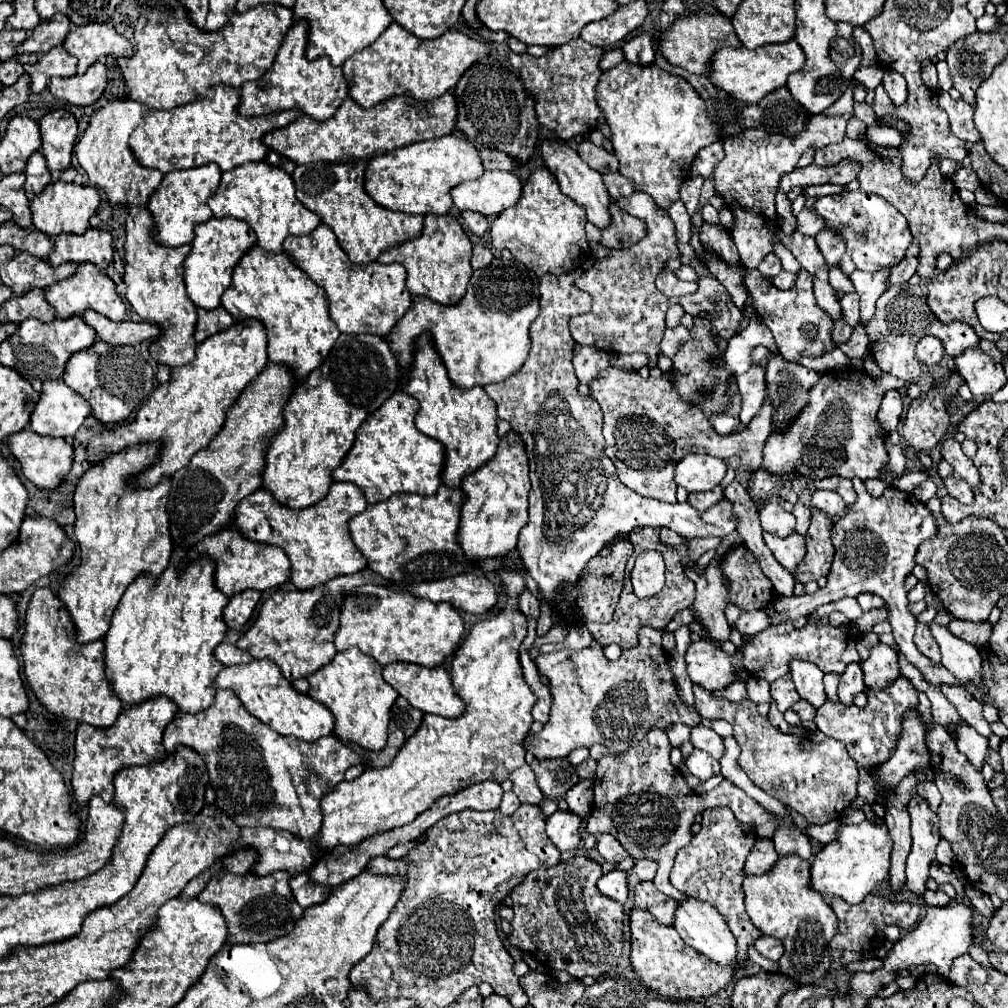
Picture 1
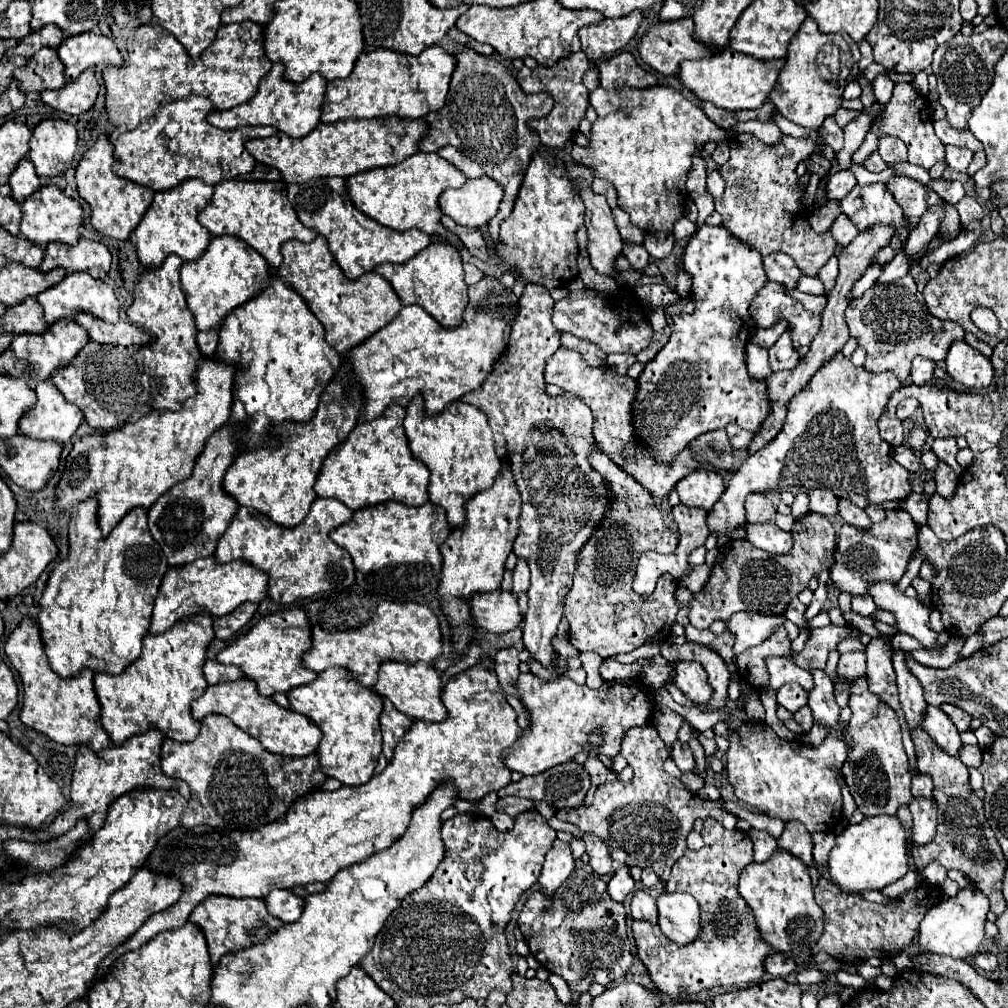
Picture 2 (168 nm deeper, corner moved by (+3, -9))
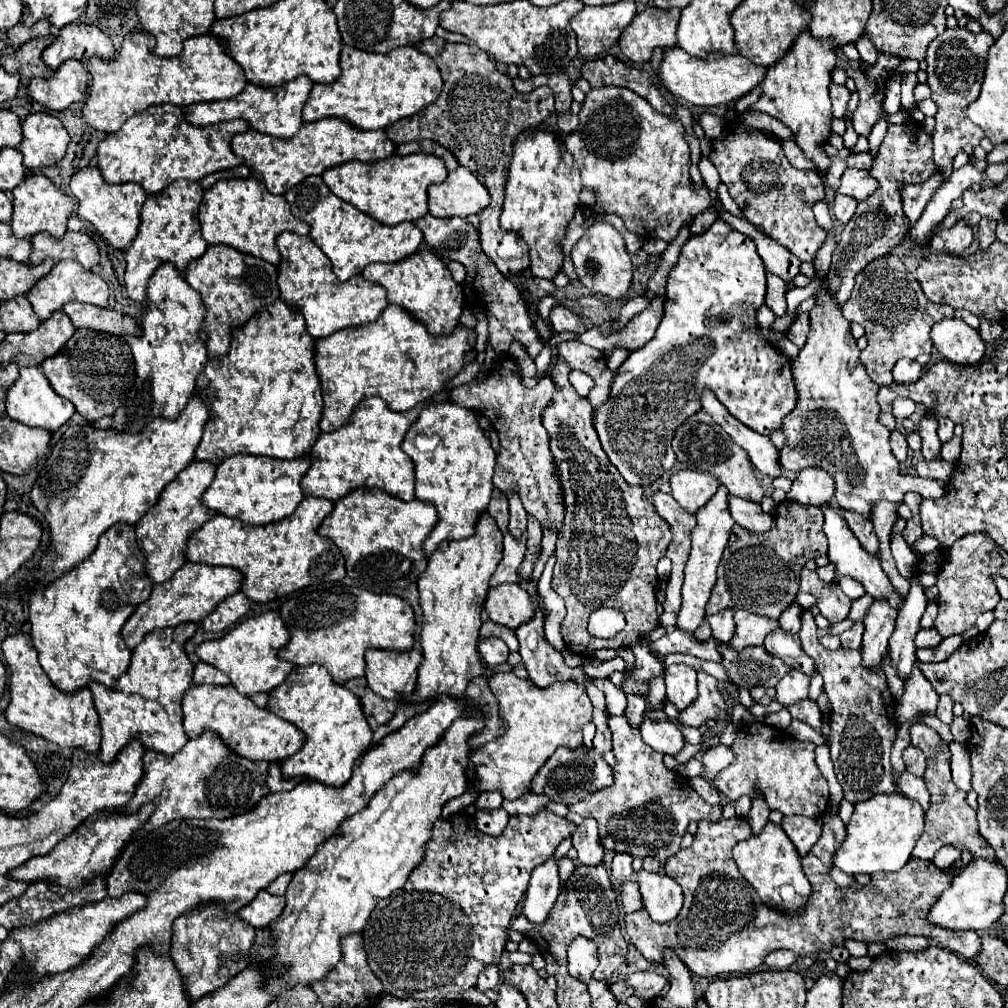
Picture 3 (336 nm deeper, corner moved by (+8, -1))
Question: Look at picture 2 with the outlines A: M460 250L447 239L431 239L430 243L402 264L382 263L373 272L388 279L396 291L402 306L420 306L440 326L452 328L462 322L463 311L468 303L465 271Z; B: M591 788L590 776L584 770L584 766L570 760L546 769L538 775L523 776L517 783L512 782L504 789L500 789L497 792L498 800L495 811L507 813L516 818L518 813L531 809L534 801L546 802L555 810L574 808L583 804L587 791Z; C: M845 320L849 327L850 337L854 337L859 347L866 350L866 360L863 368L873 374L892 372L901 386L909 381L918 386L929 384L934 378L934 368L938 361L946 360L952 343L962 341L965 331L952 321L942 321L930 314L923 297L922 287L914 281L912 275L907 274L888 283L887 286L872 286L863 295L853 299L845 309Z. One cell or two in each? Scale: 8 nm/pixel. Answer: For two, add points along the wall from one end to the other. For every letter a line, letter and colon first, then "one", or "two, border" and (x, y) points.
A: one
B: two, border (498, 798), (509, 794), (533, 801)
C: two, border (935, 363), (931, 358), (918, 355), (911, 363), (909, 370), (910, 380)

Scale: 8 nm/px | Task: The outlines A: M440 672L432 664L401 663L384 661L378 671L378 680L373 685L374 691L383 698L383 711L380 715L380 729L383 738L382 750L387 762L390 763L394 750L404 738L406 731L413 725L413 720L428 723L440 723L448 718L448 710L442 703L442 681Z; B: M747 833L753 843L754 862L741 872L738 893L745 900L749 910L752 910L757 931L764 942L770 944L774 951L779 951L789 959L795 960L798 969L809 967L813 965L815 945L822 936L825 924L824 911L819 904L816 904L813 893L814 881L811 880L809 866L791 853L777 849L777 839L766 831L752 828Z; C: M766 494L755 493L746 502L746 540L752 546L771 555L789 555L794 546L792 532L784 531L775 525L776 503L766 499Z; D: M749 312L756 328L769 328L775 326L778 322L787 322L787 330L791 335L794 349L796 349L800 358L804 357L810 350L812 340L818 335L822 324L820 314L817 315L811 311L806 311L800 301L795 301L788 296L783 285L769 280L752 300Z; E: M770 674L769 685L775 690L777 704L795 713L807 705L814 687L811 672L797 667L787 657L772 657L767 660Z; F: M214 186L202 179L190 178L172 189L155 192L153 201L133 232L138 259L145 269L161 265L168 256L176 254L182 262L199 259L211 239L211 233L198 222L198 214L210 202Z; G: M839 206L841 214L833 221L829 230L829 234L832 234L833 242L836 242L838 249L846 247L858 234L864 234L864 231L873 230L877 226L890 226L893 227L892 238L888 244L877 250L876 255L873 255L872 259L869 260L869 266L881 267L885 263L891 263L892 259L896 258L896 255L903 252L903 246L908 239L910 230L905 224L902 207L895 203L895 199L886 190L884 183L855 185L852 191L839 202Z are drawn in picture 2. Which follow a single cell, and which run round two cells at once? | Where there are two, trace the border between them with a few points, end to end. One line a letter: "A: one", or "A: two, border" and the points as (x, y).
A: two, border (383, 698), (385, 697), (397, 710), (413, 719)
B: two, border (777, 849), (765, 860), (754, 862)
C: two, border (747, 524), (755, 522), (772, 522), (774, 524)
D: one
E: two, border (775, 690), (784, 683), (795, 681), (808, 694)
F: one
G: two, border (841, 214), (848, 219), (858, 233)

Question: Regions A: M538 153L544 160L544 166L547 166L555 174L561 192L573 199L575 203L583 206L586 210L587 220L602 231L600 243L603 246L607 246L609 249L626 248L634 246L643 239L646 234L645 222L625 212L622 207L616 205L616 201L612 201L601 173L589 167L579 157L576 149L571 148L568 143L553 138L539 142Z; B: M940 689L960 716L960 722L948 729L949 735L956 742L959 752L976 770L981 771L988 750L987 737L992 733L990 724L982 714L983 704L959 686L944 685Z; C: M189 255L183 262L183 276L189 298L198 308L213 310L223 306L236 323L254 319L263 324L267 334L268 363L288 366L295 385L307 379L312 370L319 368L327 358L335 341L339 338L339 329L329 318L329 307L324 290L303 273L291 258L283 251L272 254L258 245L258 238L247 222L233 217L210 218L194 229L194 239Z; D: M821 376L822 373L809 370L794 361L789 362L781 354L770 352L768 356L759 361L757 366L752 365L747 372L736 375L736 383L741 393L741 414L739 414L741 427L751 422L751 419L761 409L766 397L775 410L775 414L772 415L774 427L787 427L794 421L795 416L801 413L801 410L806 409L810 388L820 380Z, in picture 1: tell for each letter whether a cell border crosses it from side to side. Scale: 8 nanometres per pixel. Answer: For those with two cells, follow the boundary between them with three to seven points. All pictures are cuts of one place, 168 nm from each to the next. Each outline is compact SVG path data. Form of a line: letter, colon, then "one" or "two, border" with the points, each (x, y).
A: two, border (611, 200), (608, 206), (610, 222), (602, 231)
B: two, border (960, 719), (973, 728), (986, 738)
C: two, border (257, 245), (233, 267), (230, 284), (220, 296), (220, 304)
D: two, border (772, 352), (764, 367), (766, 396)

